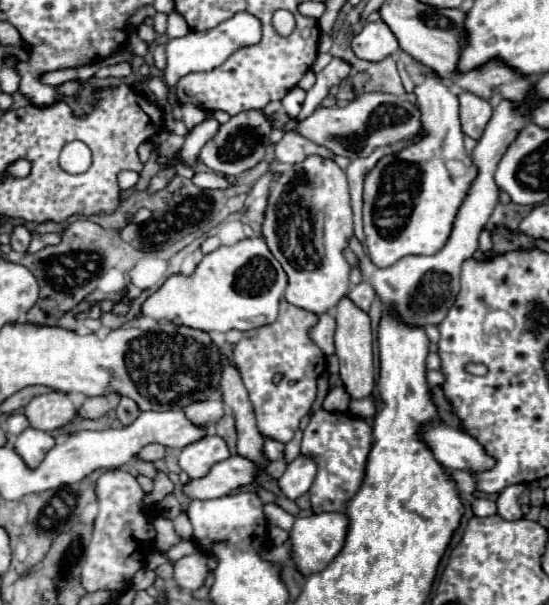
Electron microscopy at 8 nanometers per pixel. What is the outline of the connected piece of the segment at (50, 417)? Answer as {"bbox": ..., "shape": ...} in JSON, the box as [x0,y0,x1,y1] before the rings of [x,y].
{"bbox":[23,391,77,431],"shape":[[[51,391],[45,395],[37,395],[29,401],[29,405],[23,409],[31,427],[41,431],[53,431],[73,421],[77,407],[71,403],[71,399],[61,391]]]}

